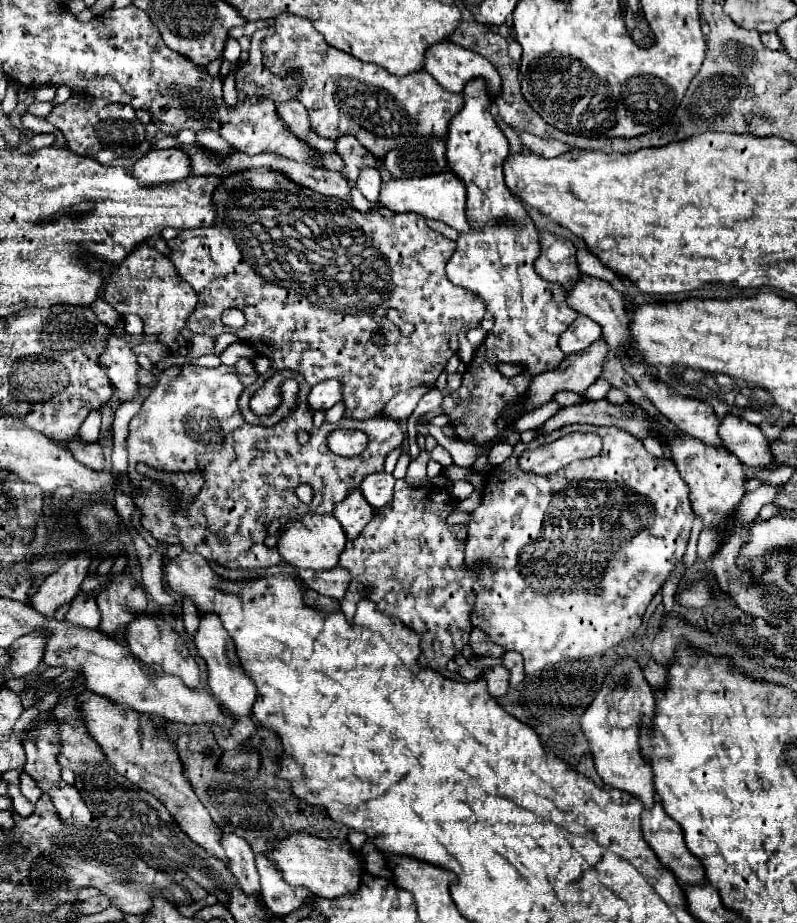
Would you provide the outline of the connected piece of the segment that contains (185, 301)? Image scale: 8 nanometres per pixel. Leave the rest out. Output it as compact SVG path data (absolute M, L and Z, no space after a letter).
M139 245L127 261L113 271L109 283L105 285L103 299L121 315L139 315L145 323L145 335L155 335L159 343L169 347L173 353L179 353L181 345L177 337L197 307L197 293L175 273L171 261L151 245Z

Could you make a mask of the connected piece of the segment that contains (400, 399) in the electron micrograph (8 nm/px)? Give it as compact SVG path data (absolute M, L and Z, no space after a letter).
M421 385L419 389L403 391L403 393L395 395L395 397L393 397L385 407L383 407L383 413L389 415L389 417L393 417L395 421L407 419L407 417L415 411L419 399L421 399L425 393L427 393L427 385Z

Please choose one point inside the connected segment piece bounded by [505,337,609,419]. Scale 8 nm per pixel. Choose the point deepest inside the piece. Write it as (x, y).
(578, 371)

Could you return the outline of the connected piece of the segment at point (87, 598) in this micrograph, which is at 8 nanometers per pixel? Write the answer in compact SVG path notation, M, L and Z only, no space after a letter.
M79 593L75 597L75 601L71 603L71 609L67 611L65 619L73 625L79 625L79 627L89 627L89 629L97 629L99 625L99 609L97 609L97 603L95 603L95 597L93 593Z

